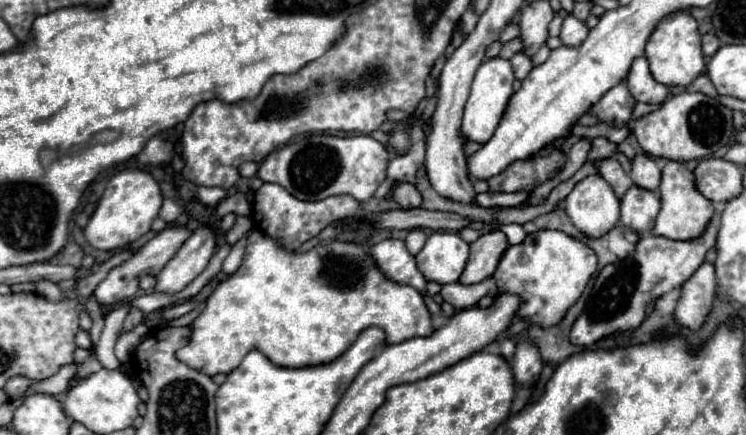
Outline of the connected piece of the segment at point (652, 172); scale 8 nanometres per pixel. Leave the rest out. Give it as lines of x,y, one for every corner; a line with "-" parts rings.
637,155
633,159
633,171
631,171
633,185
643,187
647,191
657,191
661,185
662,169
667,162
665,158
651,159
647,155

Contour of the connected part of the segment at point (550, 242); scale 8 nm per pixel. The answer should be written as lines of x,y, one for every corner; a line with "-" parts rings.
539,231
535,235
527,235
523,243
509,247
493,277
497,293
519,297
517,319
523,319
529,325
541,323
541,327
553,327
553,323
559,323
565,317
565,311
577,303
595,269
597,257
585,243
575,241
561,231

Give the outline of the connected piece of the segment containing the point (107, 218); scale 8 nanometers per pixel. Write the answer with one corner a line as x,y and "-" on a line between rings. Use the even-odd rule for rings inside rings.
125,169
111,177
111,181
105,187
103,197
97,203
95,213
91,215
87,227
85,227
85,239
91,247
101,251
113,251
127,247
129,243
143,237
149,229
155,217
161,209
161,189
157,181
139,169

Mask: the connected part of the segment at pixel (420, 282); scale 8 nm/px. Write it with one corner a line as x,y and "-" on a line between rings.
385,239
381,243
375,243
375,245
369,247
369,255
377,263
377,267
381,267
381,273
387,279
393,279
393,283
415,287
419,293
423,293
423,299
425,299
427,309
431,311
431,315
443,317
441,307
429,295
425,295
427,281
419,273
417,265
415,265
415,257
407,251
403,241

